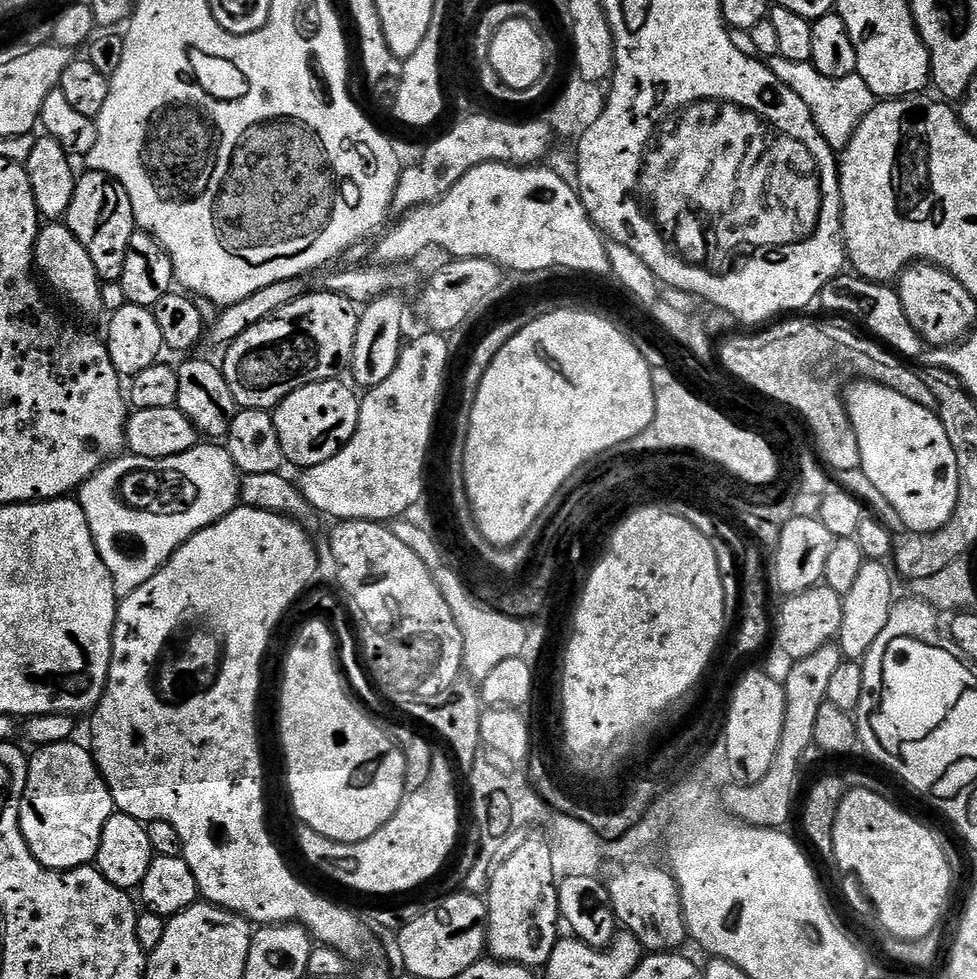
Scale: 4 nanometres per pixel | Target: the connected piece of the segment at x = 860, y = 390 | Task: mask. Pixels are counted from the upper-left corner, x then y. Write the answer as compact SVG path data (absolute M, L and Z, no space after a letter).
M857 379L847 385L843 393L844 408L852 423L852 429L860 451L859 471L882 493L888 507L896 511L896 520L909 532L934 532L948 522L960 502L958 486L958 458L954 458L954 446L946 438L946 430L933 409L918 406L910 398L902 398L898 390L890 390L872 380Z

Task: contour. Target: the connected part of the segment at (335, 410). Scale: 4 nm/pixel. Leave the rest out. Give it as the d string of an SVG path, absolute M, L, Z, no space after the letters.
M337 378L302 386L276 405L272 417L278 430L278 442L282 442L282 454L289 465L297 464L300 470L318 466L334 458L334 454L350 442L358 426L361 397L351 383L343 384L342 381Z

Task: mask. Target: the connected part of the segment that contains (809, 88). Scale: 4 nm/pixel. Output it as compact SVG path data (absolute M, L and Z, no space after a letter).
M780 55L768 62L771 72L790 90L794 90L811 112L819 132L826 138L835 152L841 152L849 144L854 130L860 125L862 118L873 108L876 97L858 74L848 75L844 79L830 79L818 74L817 68L811 64L794 63Z

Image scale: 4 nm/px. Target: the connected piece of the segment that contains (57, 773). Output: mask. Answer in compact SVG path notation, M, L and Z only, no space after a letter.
M77 742L51 744L33 751L28 762L26 790L20 799L20 829L34 854L34 858L43 868L54 872L69 872L72 868L91 865L98 854L102 842L102 830L112 817L114 805L112 791L108 788L96 759L91 751Z

